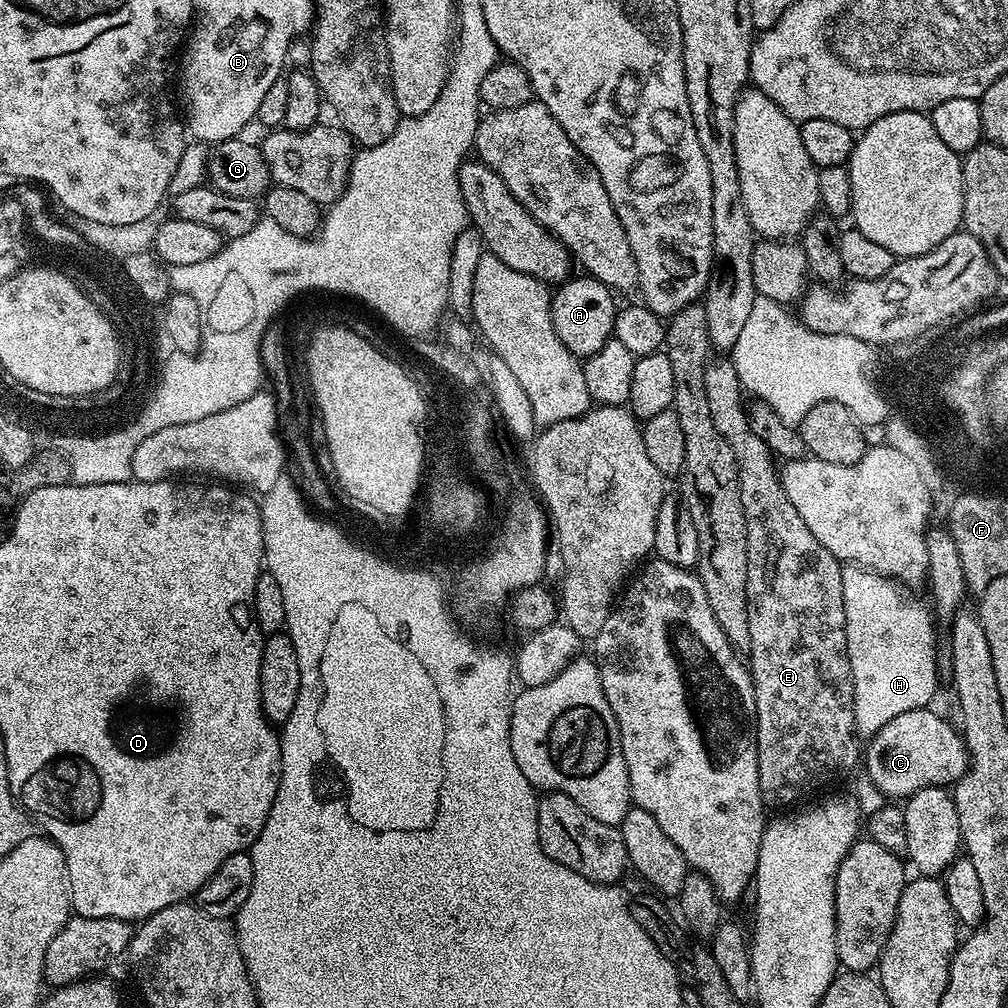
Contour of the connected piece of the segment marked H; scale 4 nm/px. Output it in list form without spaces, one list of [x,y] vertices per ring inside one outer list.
[[[855,564],[842,567],[842,598],[846,610],[846,642],[850,670],[854,682],[854,718],[856,731],[861,737],[870,738],[886,722],[906,714],[906,710],[927,708],[936,696],[936,630],[938,624],[933,609],[920,600],[911,600],[905,589],[887,576],[879,576]]]

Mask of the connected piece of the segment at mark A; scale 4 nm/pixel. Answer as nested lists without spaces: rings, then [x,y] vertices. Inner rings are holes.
[[[589,274],[569,278],[555,289],[552,296],[552,321],[558,338],[575,356],[587,358],[602,350],[613,335],[618,304],[612,301],[613,289]]]

